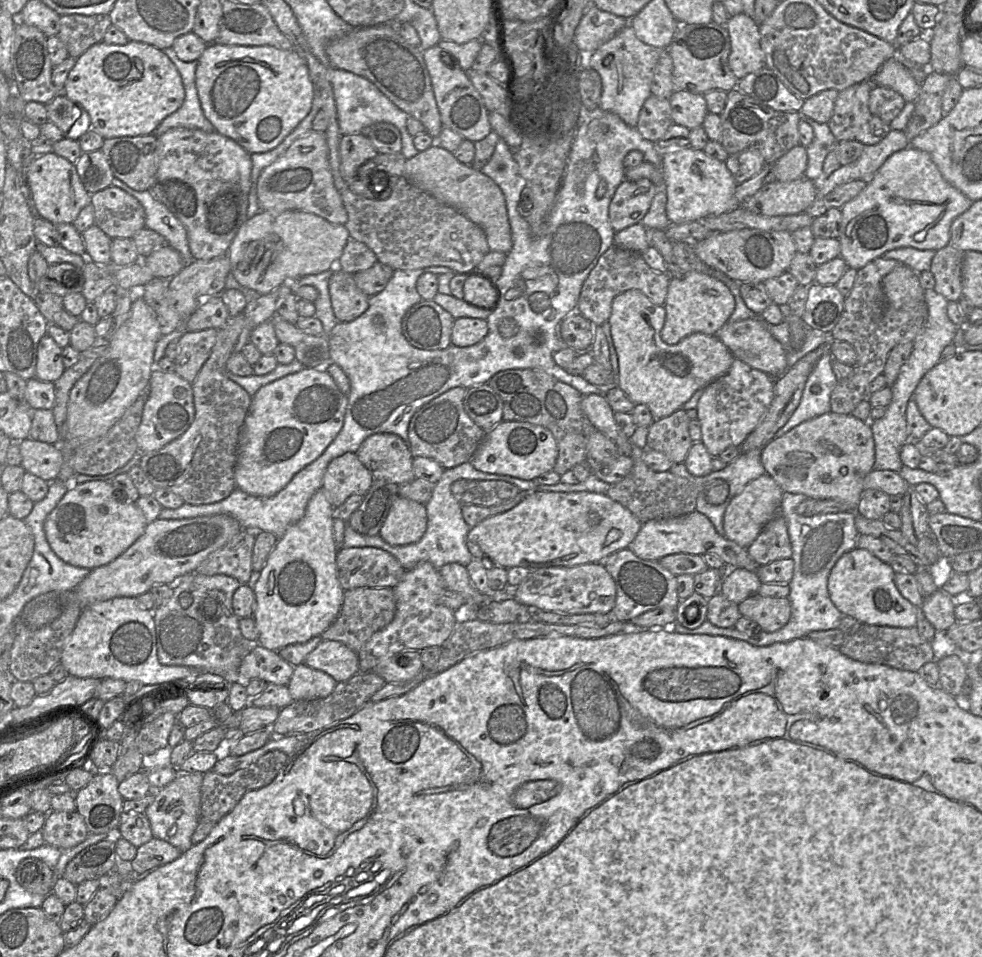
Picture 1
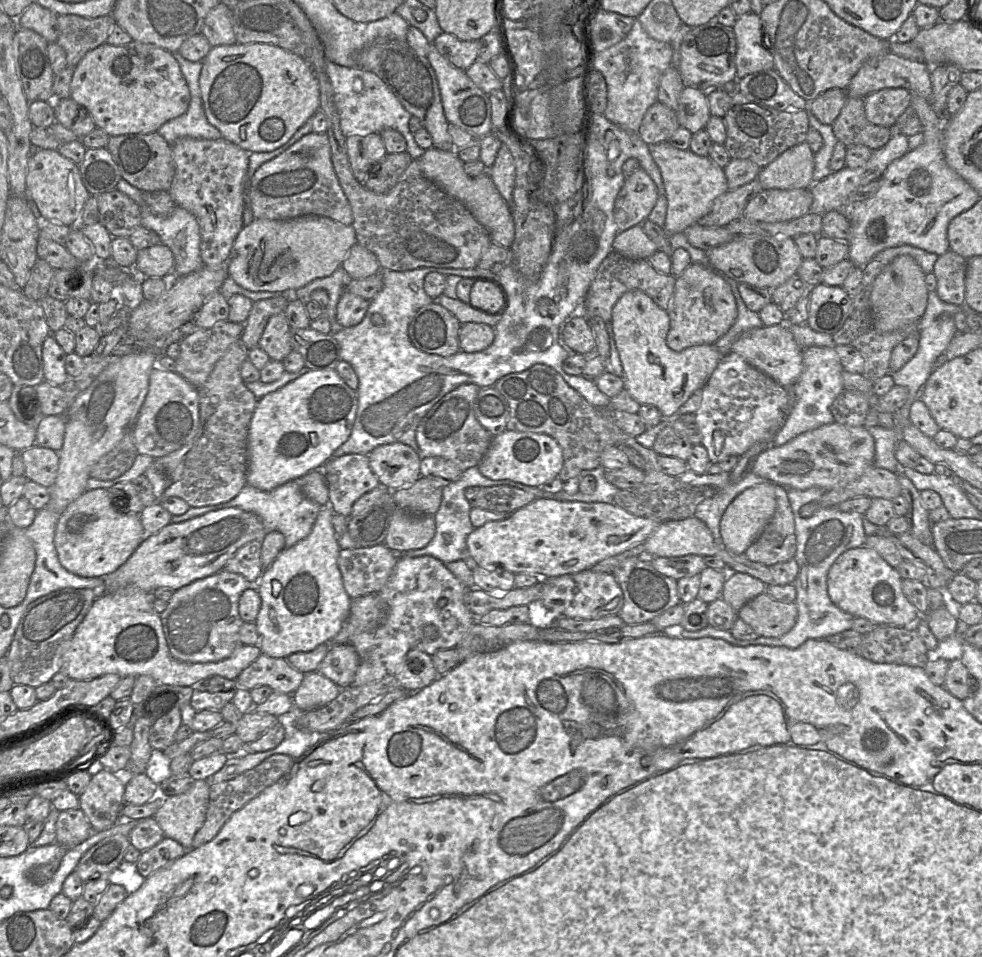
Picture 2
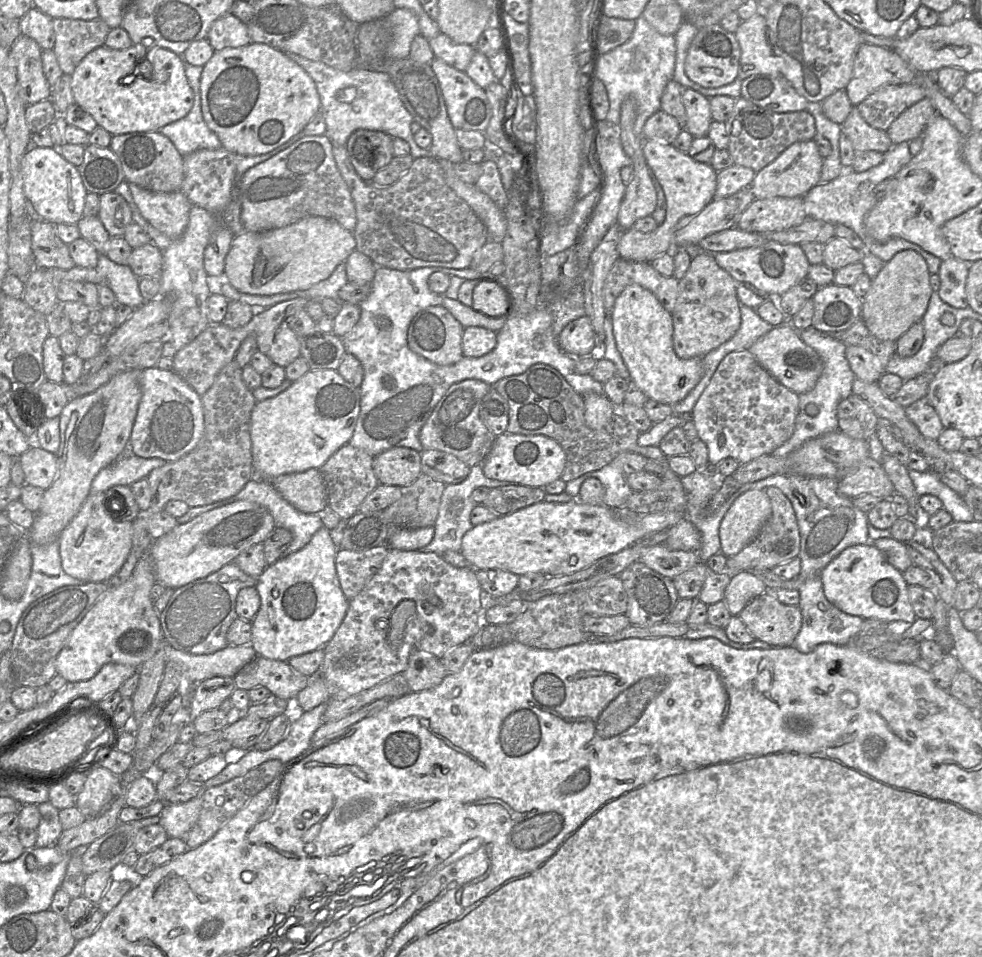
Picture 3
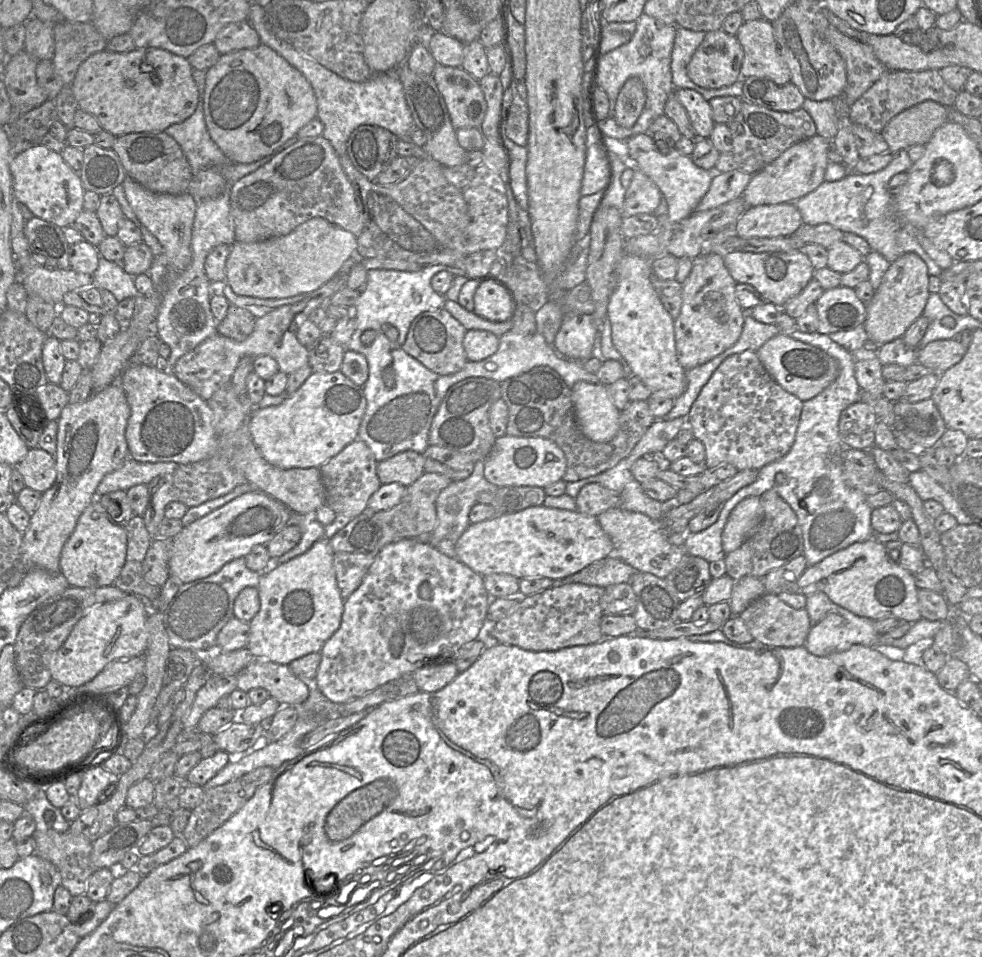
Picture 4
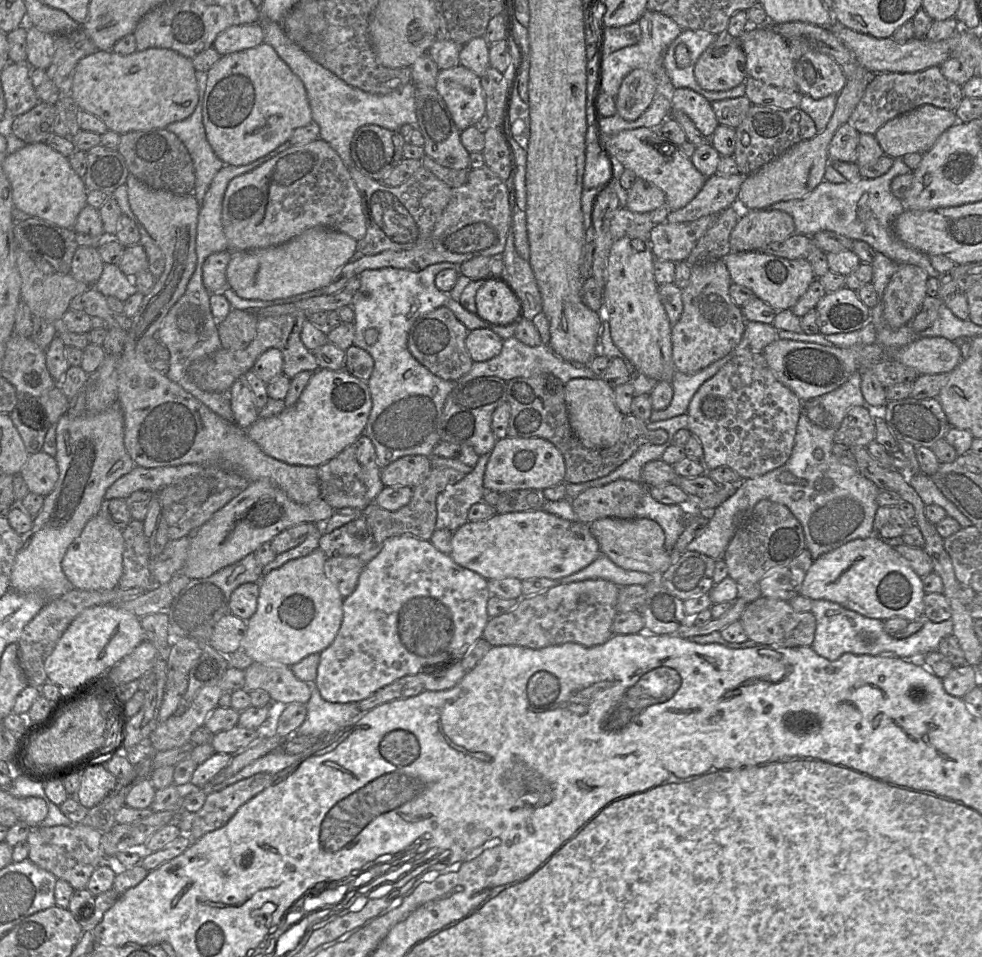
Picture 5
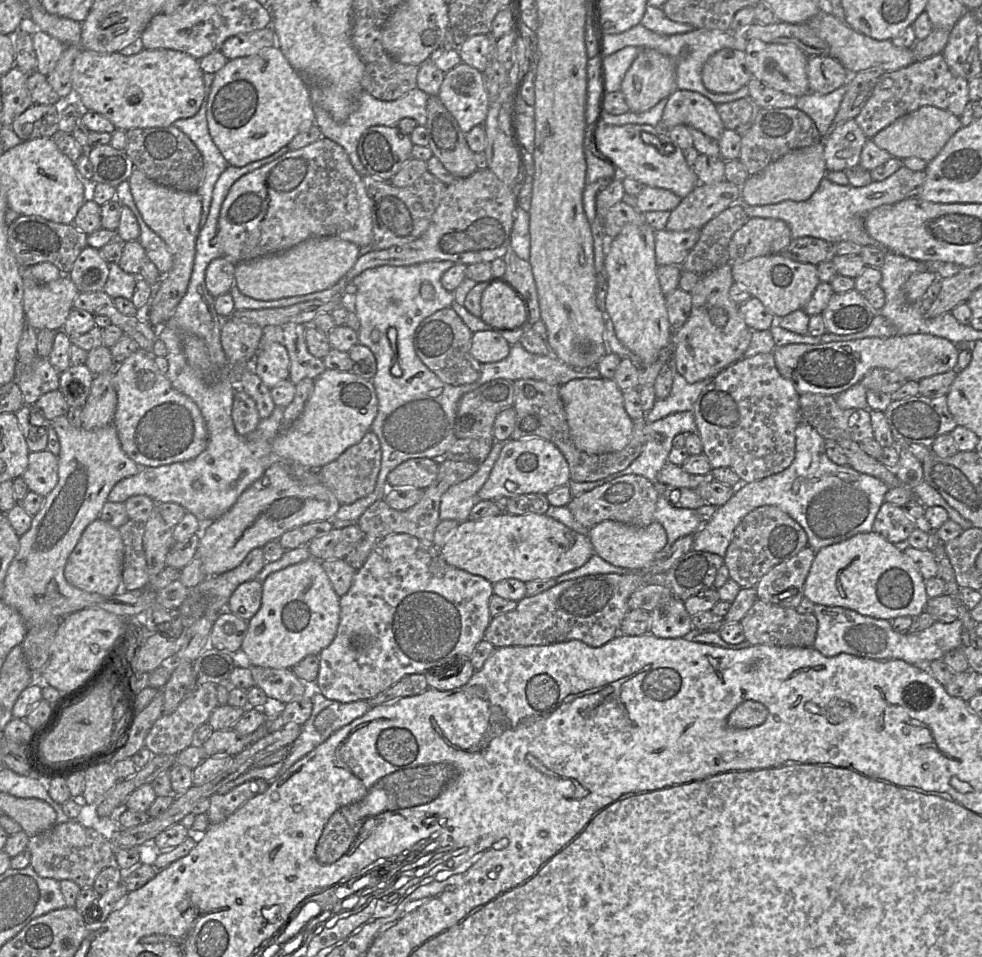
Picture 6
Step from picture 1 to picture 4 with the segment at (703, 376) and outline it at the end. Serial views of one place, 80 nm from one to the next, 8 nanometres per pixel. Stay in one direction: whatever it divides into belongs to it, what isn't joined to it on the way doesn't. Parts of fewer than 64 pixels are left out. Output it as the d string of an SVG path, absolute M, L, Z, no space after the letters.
M624 253L613 273L613 291L607 307L612 342L633 374L652 393L672 399L686 390L686 370L680 365L675 346L674 319L652 285L651 259Z

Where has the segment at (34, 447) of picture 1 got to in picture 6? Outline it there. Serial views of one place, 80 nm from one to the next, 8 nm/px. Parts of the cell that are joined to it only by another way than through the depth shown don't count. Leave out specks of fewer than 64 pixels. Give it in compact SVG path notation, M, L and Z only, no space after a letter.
M44 450L28 454L28 464L21 478L30 492L46 497L58 482L58 457Z

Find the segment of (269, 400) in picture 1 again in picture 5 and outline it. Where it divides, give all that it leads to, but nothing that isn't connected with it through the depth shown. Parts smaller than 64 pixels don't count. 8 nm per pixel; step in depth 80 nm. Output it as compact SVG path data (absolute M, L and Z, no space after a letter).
M318 369L294 405L272 417L257 419L247 429L247 434L272 458L290 465L319 467L363 434L371 409L368 382L346 370Z

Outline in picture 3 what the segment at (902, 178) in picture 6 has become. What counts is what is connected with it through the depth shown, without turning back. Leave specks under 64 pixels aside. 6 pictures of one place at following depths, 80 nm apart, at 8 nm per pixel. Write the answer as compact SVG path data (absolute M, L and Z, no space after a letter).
M909 142L894 144L889 151L884 153L883 161L865 171L854 172L847 169L839 177L827 183L819 183L810 189L802 198L806 217L823 220L827 223L842 224L852 229L865 243L865 252L872 253L883 262L888 262L894 255L903 250L914 250L926 261L930 274L937 274L941 265L941 259L925 251L919 245L909 242L903 238L891 238L885 242L872 239L866 232L864 220L870 210L878 203L874 194L874 188L882 181L894 177L911 160Z

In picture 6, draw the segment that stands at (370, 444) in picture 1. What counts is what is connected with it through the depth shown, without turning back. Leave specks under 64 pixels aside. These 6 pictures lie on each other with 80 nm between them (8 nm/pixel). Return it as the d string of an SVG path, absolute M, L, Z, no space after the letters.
M412 458L398 465L387 476L390 487L416 487L426 489L437 477L439 460Z

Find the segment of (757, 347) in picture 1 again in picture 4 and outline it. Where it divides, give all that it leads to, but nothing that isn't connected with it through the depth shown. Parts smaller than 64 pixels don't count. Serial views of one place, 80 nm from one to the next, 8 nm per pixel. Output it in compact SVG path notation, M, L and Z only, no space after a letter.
M784 333L768 340L756 353L770 376L784 390L803 402L821 393L840 373L840 364L836 358L818 347L795 340Z

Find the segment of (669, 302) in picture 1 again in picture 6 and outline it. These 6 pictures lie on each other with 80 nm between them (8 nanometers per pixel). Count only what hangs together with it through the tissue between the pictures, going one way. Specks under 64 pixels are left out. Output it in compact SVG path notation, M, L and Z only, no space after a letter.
M731 264L700 277L690 292L692 307L685 324L673 332L672 342L677 372L688 383L711 380L721 371L744 357L750 340L751 330L738 312L738 305L729 297L733 283Z

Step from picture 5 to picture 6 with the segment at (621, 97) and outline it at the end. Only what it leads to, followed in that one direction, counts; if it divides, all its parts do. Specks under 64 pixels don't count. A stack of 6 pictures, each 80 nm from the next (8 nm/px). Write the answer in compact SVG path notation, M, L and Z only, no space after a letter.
M641 48L619 83L619 91L627 103L628 111L632 112L647 111L663 98L668 98L676 89L675 59L650 48Z

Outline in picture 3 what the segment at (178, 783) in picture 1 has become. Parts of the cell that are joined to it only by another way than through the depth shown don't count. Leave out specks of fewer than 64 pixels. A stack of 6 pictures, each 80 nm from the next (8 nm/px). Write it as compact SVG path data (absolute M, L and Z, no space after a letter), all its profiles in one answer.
M202 793L184 803L165 804L159 814L159 824L169 838L181 838L185 841L188 832L199 818L202 807Z

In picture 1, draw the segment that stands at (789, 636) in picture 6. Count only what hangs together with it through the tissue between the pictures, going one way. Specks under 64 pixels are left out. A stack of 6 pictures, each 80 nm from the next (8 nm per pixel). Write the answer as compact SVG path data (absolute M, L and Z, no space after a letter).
M754 594L741 602L738 608L743 617L756 622L765 633L779 631L791 618L791 603L788 598Z

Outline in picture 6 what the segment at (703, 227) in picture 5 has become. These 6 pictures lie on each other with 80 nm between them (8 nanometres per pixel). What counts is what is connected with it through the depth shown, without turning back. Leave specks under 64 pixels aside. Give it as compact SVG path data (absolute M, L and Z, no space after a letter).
M663 229L655 231L655 261L657 266L681 266L697 242L698 235L699 229L683 231L668 231Z

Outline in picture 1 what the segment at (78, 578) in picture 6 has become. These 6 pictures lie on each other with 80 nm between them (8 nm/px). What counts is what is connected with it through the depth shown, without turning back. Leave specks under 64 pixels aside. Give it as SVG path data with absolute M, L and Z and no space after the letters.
M89 481L73 484L46 518L44 530L53 552L64 562L90 570L109 564L123 554L145 532L148 525L136 503L124 504L115 498L112 484Z

